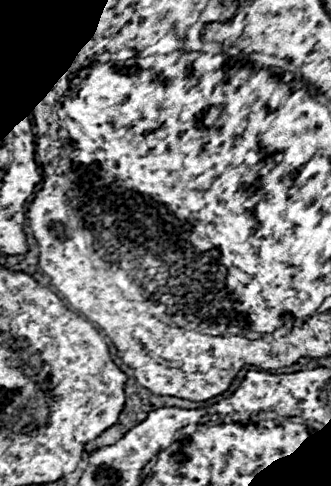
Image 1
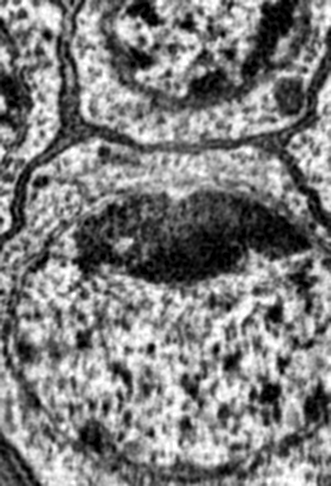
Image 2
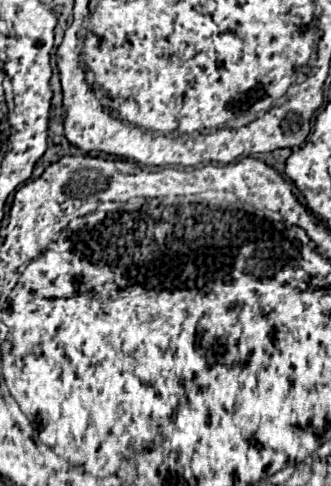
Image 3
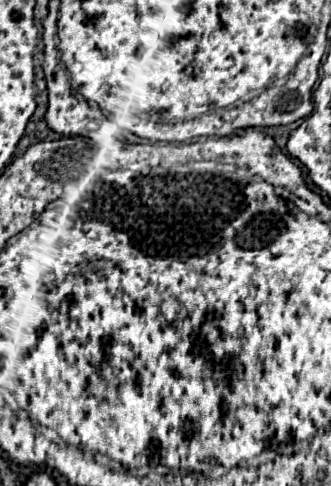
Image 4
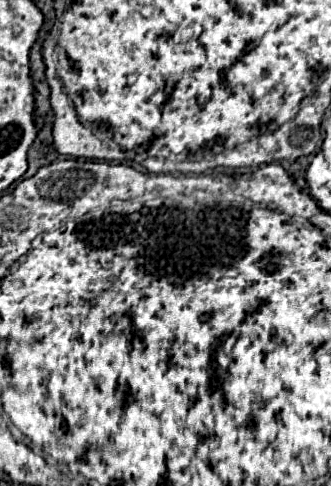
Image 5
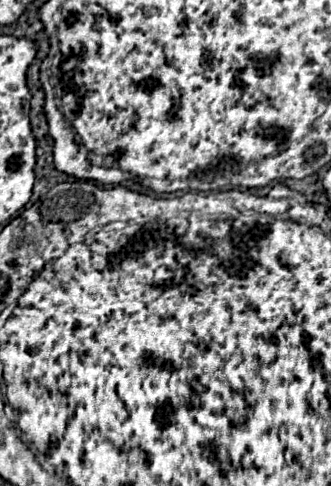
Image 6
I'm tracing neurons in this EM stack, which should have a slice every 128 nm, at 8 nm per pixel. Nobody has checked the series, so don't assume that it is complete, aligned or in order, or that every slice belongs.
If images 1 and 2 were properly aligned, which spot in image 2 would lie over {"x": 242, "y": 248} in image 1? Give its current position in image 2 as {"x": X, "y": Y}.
{"x": 119, "y": 299}

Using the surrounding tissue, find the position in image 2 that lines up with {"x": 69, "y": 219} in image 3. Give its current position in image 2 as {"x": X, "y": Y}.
{"x": 73, "y": 210}

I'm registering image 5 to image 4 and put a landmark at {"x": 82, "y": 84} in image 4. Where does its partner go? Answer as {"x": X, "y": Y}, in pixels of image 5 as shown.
{"x": 97, "y": 99}

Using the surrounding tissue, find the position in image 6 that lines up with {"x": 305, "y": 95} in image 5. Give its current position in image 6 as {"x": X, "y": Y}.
{"x": 315, "y": 101}

